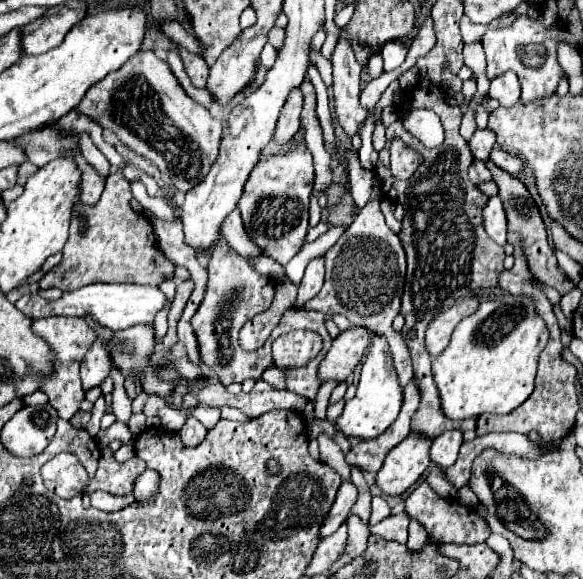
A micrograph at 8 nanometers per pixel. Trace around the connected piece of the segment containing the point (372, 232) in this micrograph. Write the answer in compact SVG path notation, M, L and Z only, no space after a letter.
M374 186L371 201L361 209L339 241L323 255L325 261L325 285L319 291L319 303L307 303L307 309L319 311L323 315L345 315L353 325L367 327L389 341L391 355L395 359L395 369L399 373L401 387L413 377L411 353L401 333L393 329L393 319L399 315L403 285L405 285L405 251L399 237L387 227L381 213L379 186Z

